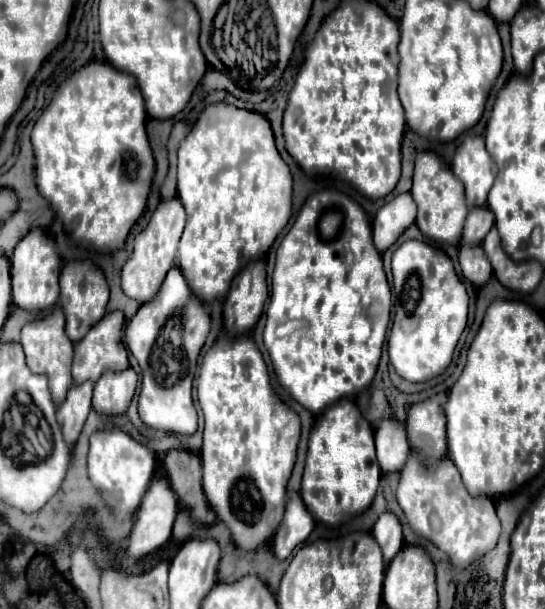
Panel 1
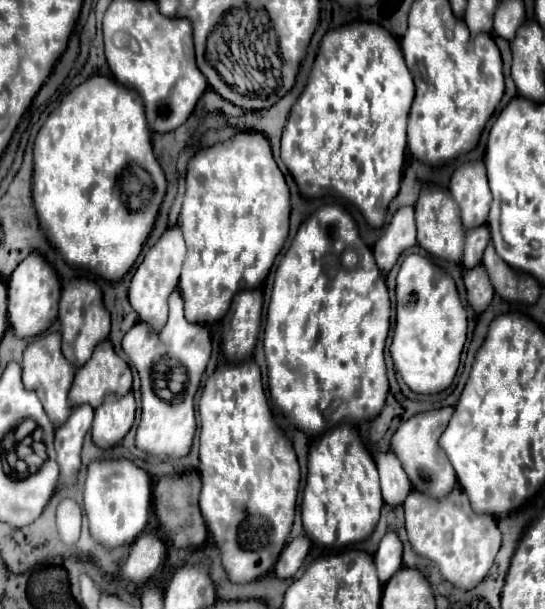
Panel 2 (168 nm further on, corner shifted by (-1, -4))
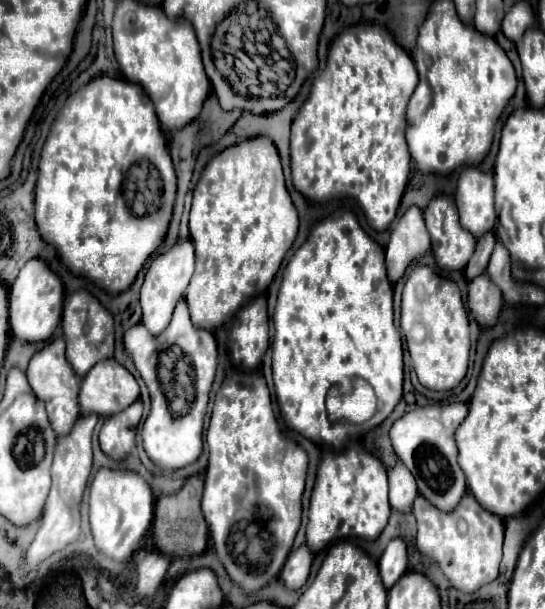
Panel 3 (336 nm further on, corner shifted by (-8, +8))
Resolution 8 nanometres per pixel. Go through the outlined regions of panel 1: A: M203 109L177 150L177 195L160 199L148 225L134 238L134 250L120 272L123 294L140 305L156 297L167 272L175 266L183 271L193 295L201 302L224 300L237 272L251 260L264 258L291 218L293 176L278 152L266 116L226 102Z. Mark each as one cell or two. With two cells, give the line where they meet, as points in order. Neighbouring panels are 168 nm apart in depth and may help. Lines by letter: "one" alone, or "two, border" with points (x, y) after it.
A: two, border (176, 195), (179, 197), (186, 214), (185, 224), (176, 250), (176, 265)

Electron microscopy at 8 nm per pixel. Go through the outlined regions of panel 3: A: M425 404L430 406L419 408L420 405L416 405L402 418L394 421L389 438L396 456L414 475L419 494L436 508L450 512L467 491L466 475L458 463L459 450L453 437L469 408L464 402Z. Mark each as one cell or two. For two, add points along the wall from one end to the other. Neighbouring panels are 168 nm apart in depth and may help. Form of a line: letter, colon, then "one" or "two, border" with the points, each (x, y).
A: one

